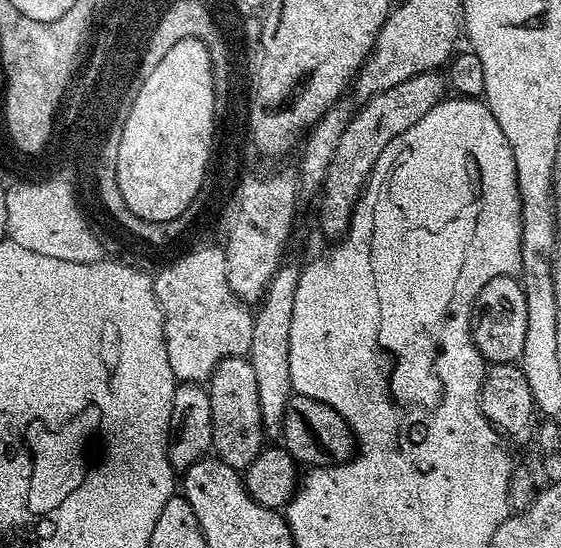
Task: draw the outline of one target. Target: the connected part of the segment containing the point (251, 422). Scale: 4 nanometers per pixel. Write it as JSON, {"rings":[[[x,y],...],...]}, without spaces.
{"rings":[[[231,355],[224,359],[211,379],[207,380],[206,390],[210,397],[212,414],[212,446],[215,458],[221,459],[236,471],[243,472],[258,457],[266,446],[262,409],[258,405],[258,384],[254,378],[254,365],[246,357]]]}

